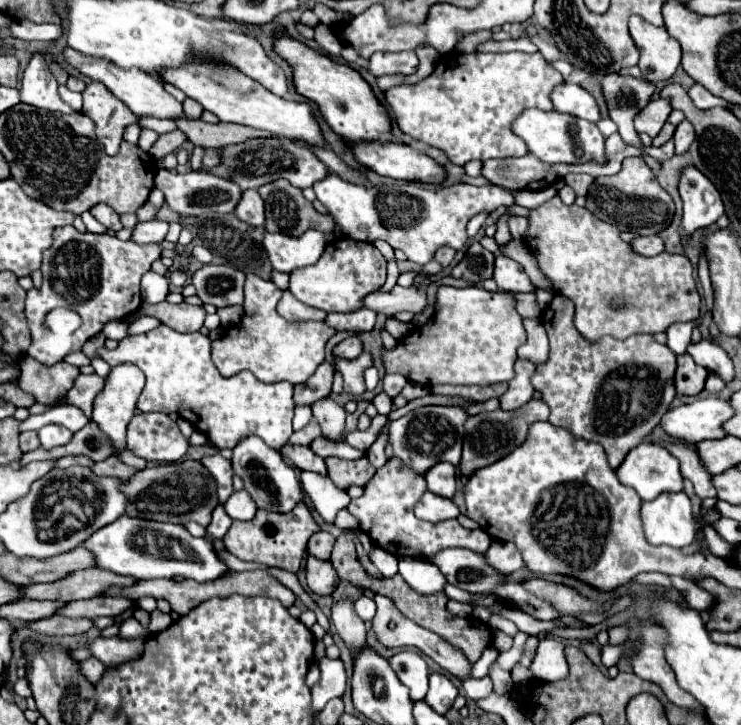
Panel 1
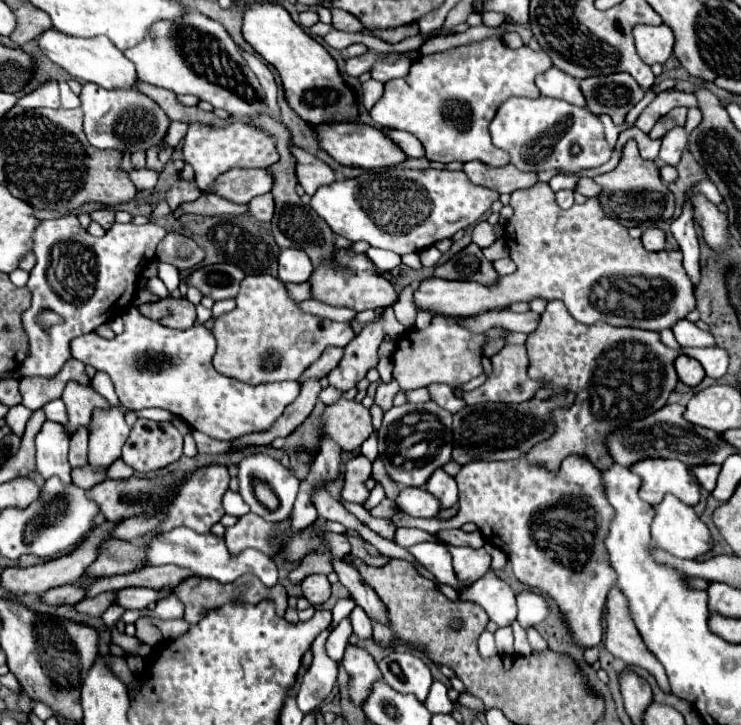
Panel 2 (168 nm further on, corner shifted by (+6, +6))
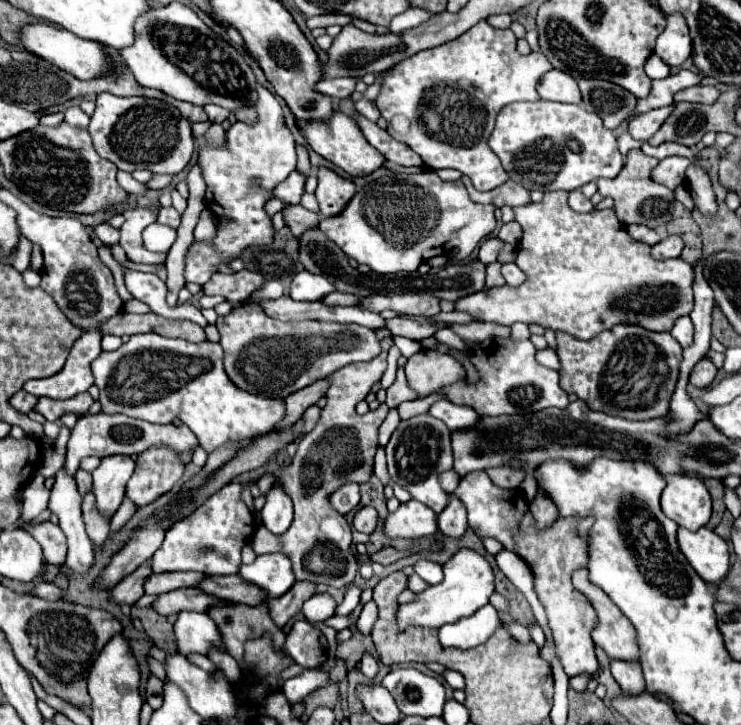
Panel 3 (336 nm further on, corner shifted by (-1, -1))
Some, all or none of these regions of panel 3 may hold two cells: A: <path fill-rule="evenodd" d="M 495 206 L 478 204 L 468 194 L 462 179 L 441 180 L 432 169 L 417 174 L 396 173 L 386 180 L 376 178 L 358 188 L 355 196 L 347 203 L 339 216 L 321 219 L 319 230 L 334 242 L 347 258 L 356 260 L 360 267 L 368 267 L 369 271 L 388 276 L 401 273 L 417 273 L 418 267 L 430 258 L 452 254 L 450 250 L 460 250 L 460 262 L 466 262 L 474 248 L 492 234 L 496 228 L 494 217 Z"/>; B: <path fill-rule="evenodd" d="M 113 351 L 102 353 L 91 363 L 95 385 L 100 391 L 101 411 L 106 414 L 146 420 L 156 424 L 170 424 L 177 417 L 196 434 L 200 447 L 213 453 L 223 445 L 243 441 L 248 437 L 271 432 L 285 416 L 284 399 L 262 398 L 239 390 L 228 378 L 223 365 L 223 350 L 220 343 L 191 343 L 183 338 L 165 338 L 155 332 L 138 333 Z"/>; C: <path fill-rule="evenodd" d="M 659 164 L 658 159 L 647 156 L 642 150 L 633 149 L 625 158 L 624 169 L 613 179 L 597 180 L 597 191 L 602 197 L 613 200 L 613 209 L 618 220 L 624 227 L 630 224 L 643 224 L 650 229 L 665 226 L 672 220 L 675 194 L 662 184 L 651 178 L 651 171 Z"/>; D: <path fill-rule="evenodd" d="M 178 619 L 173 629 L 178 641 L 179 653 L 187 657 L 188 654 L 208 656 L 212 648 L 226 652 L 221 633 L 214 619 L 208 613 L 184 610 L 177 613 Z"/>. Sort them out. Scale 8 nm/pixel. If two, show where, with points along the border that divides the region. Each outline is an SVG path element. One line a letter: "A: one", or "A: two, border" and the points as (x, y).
A: one
B: one
C: one
D: one

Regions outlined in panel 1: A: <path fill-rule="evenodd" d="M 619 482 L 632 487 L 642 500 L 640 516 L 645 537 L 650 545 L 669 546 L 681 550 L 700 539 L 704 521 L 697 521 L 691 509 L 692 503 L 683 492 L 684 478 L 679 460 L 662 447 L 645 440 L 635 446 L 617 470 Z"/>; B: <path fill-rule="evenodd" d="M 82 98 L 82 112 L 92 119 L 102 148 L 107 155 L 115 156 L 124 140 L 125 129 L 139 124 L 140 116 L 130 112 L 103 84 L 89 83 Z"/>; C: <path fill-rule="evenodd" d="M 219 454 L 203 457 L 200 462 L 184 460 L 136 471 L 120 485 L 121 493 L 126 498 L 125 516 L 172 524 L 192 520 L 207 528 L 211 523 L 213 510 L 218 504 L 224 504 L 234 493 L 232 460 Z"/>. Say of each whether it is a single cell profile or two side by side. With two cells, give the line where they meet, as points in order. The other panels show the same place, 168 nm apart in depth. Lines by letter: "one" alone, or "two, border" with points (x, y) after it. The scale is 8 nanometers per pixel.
A: two, border (682, 492), (662, 492), (651, 500), (642, 502)
B: one
C: two, border (199, 462), (209, 471), (213, 478), (213, 482), (216, 485), (218, 503)

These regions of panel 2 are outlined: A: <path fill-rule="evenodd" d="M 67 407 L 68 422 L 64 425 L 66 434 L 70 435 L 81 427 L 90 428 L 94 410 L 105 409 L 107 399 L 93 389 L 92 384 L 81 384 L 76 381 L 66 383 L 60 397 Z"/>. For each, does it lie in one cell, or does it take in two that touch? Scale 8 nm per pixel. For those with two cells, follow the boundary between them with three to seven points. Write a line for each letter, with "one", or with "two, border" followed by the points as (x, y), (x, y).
A: one

